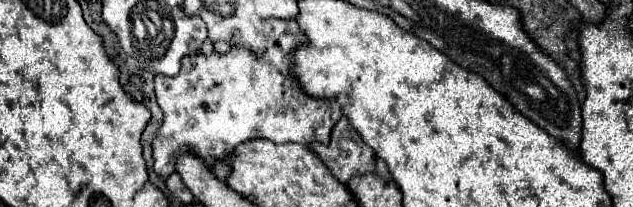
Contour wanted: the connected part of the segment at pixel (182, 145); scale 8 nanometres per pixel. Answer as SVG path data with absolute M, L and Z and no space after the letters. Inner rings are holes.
M271 18L264 20L263 26L268 45L260 59L244 47L232 47L226 55L194 53L184 57L176 77L156 75L156 99L164 113L164 127L158 129L152 149L154 171L162 181L174 173L174 161L182 153L198 153L212 167L214 159L224 159L238 143L256 137L300 145L310 145L314 139L330 141L334 123L343 116L341 105L304 95L288 77L290 53L306 37L295 20Z

